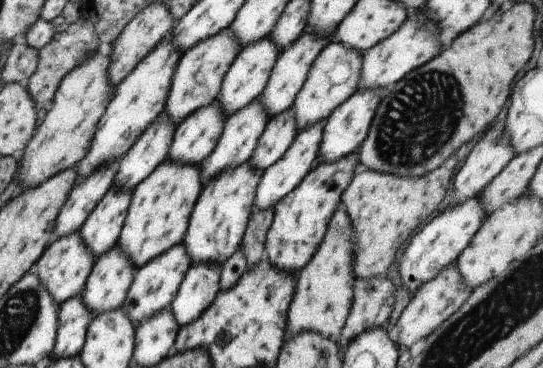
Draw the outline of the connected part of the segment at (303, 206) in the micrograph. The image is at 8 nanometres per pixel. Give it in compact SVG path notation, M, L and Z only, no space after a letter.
M353 152L334 161L316 162L299 184L276 202L264 242L268 261L274 267L297 274L311 258L325 234L328 220L340 203L340 194L360 169L356 168L356 162L359 164L358 156L356 160Z

